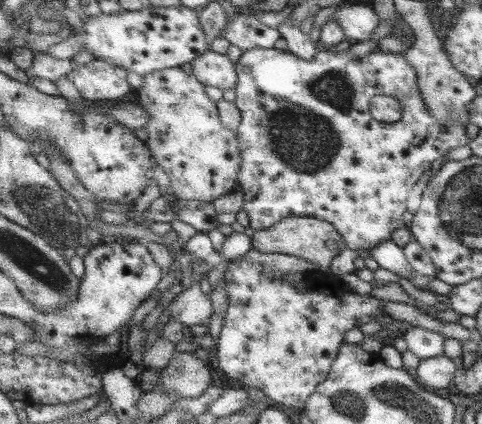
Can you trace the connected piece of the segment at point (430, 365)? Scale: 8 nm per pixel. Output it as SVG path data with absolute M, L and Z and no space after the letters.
M450 356L423 359L417 370L417 380L426 388L450 388L455 384L458 364Z

